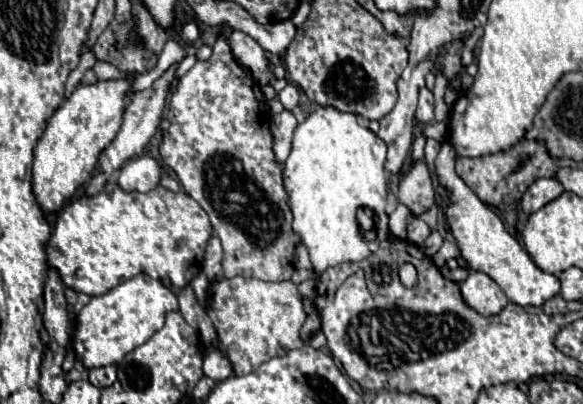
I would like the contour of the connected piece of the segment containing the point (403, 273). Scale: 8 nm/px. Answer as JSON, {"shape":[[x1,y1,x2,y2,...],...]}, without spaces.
{"shape":[[408,263,402,265,400,267,400,279,402,279,402,283,406,287,414,287,416,285,416,271,414,271,414,267,410,267]]}

